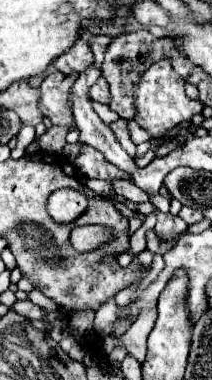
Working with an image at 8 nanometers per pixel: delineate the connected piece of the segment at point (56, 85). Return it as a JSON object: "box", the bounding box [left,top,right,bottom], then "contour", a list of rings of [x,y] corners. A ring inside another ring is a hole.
{"box":[39,71,79,131],"contour":[[[53,71],[39,87],[41,113],[45,117],[49,117],[53,125],[67,127],[69,131],[75,129],[75,119],[73,119],[73,113],[69,107],[69,93],[71,93],[71,87],[77,81],[77,77],[79,77],[77,73],[63,75],[59,71]]]}

